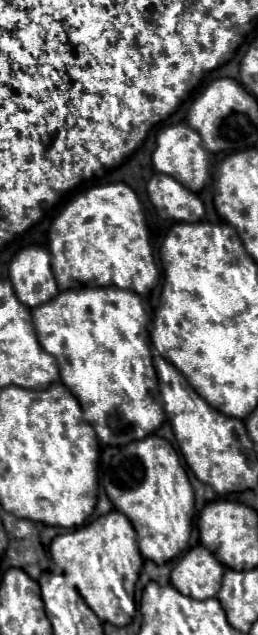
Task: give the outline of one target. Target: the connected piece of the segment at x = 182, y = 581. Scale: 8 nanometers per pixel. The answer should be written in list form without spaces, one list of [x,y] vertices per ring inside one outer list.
[[[202,545],[192,547],[174,567],[170,583],[182,595],[194,599],[216,597],[220,581],[224,575],[224,565]]]

